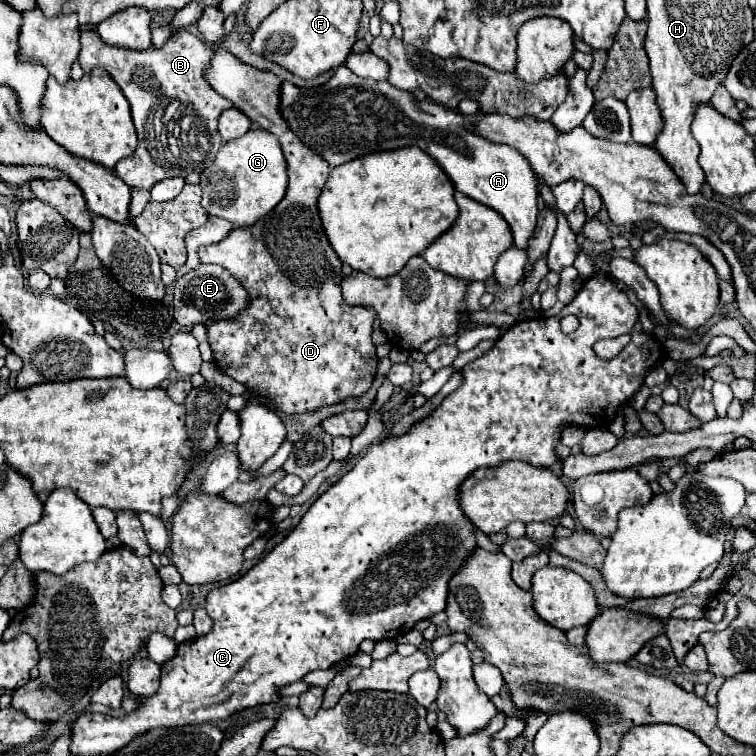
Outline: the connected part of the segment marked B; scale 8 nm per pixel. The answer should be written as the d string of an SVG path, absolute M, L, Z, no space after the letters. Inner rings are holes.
M82 30L80 42L82 50L78 60L82 70L90 72L92 68L104 68L120 86L132 108L132 120L138 132L138 148L130 158L118 162L116 176L124 180L130 188L152 190L154 184L162 182L164 178L186 178L192 172L202 174L202 170L212 164L220 150L218 118L224 110L232 106L232 102L218 96L216 90L204 78L216 44L208 44L198 36L190 34L188 30L180 30L160 48L150 46L146 50L110 46L102 42L98 32L94 30ZM162 98L182 100L174 102L178 104L174 120L162 120L164 110L170 104L160 102ZM176 122L178 136L174 132Z

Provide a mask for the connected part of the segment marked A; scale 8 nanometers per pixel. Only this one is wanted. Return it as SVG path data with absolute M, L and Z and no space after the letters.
M340 66L336 74L322 86L302 90L288 82L282 84L280 90L282 98L282 116L288 120L290 130L316 154L322 154L322 158L332 166L340 166L344 162L350 162L358 156L402 148L402 146L418 146L424 152L428 152L440 168L448 174L448 178L454 182L454 188L462 192L464 196L496 210L502 214L502 218L510 224L514 246L518 250L528 250L528 240L534 236L536 230L536 216L538 216L538 176L534 174L532 166L514 150L512 146L490 142L478 134L472 134L466 126L470 126L470 120L454 110L448 110L444 106L438 106L430 100L414 100L410 92L398 90L390 86L388 80L366 80L356 76L354 72L346 70L346 66Z

